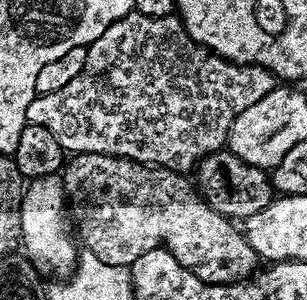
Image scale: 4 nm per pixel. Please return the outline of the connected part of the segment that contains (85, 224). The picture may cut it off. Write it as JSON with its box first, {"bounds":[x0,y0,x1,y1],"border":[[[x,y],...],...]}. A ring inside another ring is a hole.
{"bounds":[62,152,257,284],"border":[[[101,152],[75,153],[63,165],[62,183],[71,223],[76,223],[76,232],[80,235],[79,243],[84,243],[92,251],[94,259],[101,260],[112,268],[127,269],[142,254],[155,248],[163,248],[183,268],[196,273],[199,280],[205,280],[208,284],[243,277],[244,267],[251,260],[257,259],[256,251],[248,245],[237,225],[235,228],[229,217],[215,212],[194,187],[193,181],[188,181],[184,176],[187,175],[171,168],[139,164],[138,161],[128,160],[125,156],[107,156]]]}

